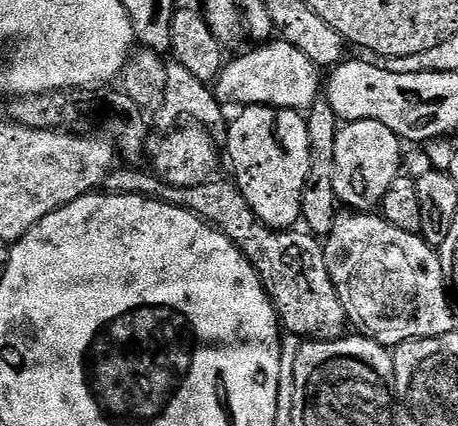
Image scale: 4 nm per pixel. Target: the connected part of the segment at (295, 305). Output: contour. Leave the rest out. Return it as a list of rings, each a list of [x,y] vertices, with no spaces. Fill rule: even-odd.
[[[134,165],[122,166],[111,171],[106,178],[105,190],[111,195],[142,195],[145,199],[159,199],[161,203],[182,207],[227,235],[245,252],[246,258],[262,276],[262,282],[266,284],[266,290],[274,301],[281,326],[287,332],[290,330],[294,335],[303,335],[306,341],[340,339],[347,334],[348,304],[338,284],[334,282],[327,252],[313,234],[302,229],[277,231],[270,227],[256,215],[237,182],[225,183],[222,177],[218,177],[204,185],[177,187],[168,185],[149,170],[137,171],[130,167]]]

